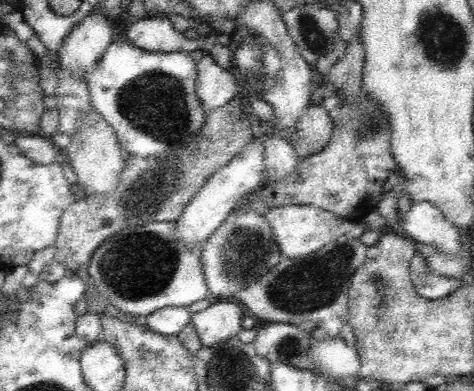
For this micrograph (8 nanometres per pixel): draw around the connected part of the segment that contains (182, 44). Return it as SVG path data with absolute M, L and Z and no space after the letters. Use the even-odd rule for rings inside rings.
M144 17L140 21L135 21L126 26L126 37L128 42L133 46L139 46L142 49L148 50L150 52L162 52L170 53L172 51L196 51L200 49L206 54L206 45L212 45L212 37L210 39L200 39L200 37L194 37L194 35L184 35L184 33L178 32L177 27L167 18L154 18L154 17Z

